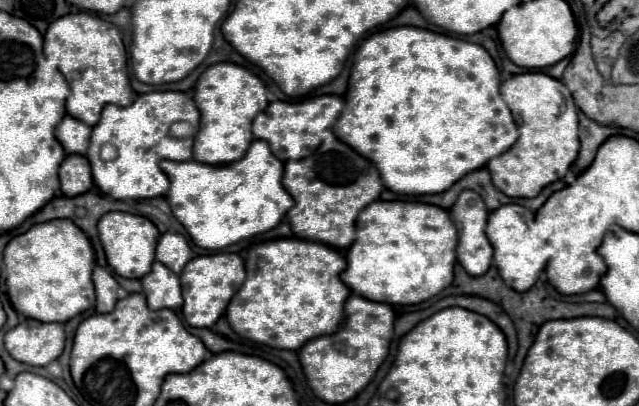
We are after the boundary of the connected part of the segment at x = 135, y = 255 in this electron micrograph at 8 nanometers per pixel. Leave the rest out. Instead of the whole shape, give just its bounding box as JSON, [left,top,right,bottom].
[98,211,158,279]

